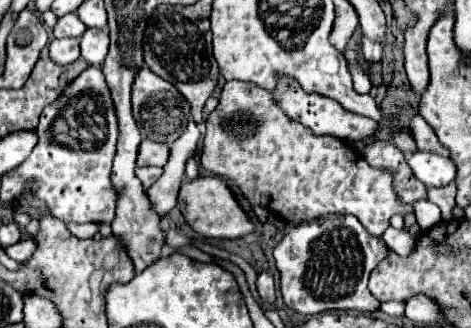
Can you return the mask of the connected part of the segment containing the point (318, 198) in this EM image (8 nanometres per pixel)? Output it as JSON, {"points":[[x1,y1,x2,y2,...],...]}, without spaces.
{"points":[[231,80,231,82,225,82,223,90,221,90,221,98,219,98,219,106,209,114,207,118,207,132,205,132,205,140,203,140,203,152,201,152,201,164,205,170,221,176,221,178,227,178,231,180,233,184,239,186,239,190,243,192,243,196,251,202,251,204,259,204,259,206,265,206,269,212,277,214,277,216,283,216,283,220,287,224,301,224,303,220,313,220,317,216,325,216,325,214,353,214,367,230,369,234,373,236,381,236,385,232,385,228,389,226,389,220,391,216,395,214,409,214,413,212,413,206,407,206,407,204,401,204,399,198,397,198,397,192,395,192,395,186,393,186,393,176,389,172,383,172,383,170,373,170,361,154,357,154,353,150,351,144,345,144,343,140,339,138,333,138,333,136,315,136,309,128,301,126,299,122,293,122,289,116,285,116,285,112,281,112,279,106,273,104,273,98,269,96,269,92,265,92,263,88,257,88,255,84,245,84,245,82,237,82,237,80]]}

